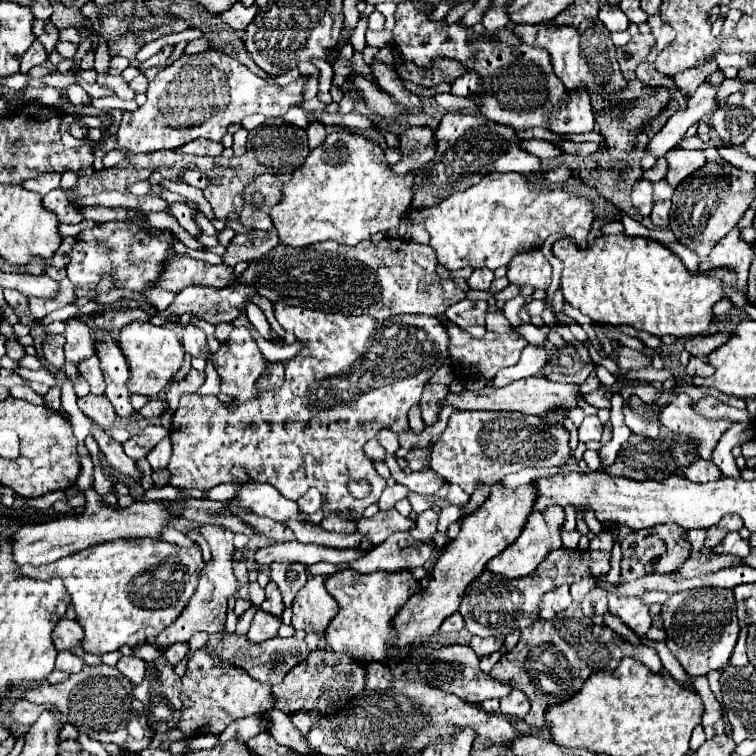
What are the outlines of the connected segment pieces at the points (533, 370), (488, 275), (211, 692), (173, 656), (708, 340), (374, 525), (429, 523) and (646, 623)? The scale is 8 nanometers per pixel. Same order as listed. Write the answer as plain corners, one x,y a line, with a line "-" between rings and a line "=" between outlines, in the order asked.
527,346
521,354
521,360
511,366
511,368
503,368
501,372
497,372
493,376
493,388
501,388
511,384
513,380
521,380
527,376
537,376
541,372
541,368
547,364
547,352
539,346
=
477,268
467,282
469,282
469,286
475,288
475,290
489,290
493,278
495,278
495,276
493,276
491,270
487,270
487,268
=
205,648
191,652
189,650
189,666
187,674
181,678
183,682
183,716
177,724
177,728
185,736
205,736
205,734
221,734
233,720
253,716
257,712
269,712
273,710
275,698
271,692
271,684
261,684
253,680
247,672
241,672
241,668
233,668
231,664
223,664
207,652
=
173,644
173,646
169,646
167,650
165,650
165,658
167,658
167,662
169,664
177,664
185,654
187,654
187,650
189,650
189,644
=
717,332
717,334
707,334
707,336
691,336
685,342
685,350
701,360
707,360
709,352
713,352
713,348
719,348
721,344
725,344
725,340
729,340
727,332
=
389,510
377,512
373,518
361,518
357,520
357,526
365,538
379,546
395,532
409,532
415,526
415,522
407,516
401,516
397,510
=
425,510
423,514
417,516
417,526
411,530
411,536
417,538
417,540
429,540
429,536
435,534
437,530
437,520
439,520
439,514
435,510
=
609,594
609,612
619,616
639,636
645,636
651,628
649,606
641,598
619,598

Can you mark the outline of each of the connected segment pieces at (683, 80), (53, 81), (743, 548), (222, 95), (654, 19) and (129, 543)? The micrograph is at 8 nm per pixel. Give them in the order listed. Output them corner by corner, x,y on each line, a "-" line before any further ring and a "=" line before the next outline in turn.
715,60
711,64
705,64
705,66
697,66
697,68
687,68
685,72
679,72
675,76
675,84
685,90
685,98
689,98
697,88
699,84
703,84
707,80
707,76
711,76
713,72
717,72
717,64
=
55,72
55,74
49,74
41,80
45,86
57,86
57,88
69,88
71,84
77,84
75,76
65,76
61,72
=
729,532
723,538
723,542
713,548
713,552
717,552
717,554
733,554
733,556
745,558
751,552
751,544
747,540
743,540
739,536
739,532
=
207,50
193,56
181,56
147,88
147,104
135,112
125,112
117,130
119,148
127,150
127,156
155,150
175,150
195,138
209,138
219,142
229,124
241,122
249,114
263,114
267,118
285,116
289,108
305,102
305,84
309,76
301,74
289,86
277,86
251,72
245,64
227,56
221,50
=
649,16
649,18
647,18
647,24
651,26
653,36
657,38
657,42
655,42
655,46
653,46
653,52
649,52
647,60
649,60
649,62
655,62
655,58
659,56
659,52
675,38
675,30
673,30
667,22
663,22
661,16
=
115,540
91,546
81,550
69,558
61,558
59,562
51,564
53,576
63,578
67,592
73,598
73,608
77,612
79,624
85,630
83,648
93,654
107,654
115,652
121,646
141,646
151,636
157,636
161,630
171,626
177,616
183,612
185,604
197,590
199,572
203,570
205,562
201,558
201,546
193,544
189,548
181,548
177,544
169,544
163,540

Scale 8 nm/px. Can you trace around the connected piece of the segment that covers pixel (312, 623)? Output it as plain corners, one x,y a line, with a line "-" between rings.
307,574
307,584
293,600
293,626
303,632
325,632
339,606
325,590
327,576

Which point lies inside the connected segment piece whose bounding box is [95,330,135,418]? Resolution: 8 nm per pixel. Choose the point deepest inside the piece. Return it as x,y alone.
113,363

